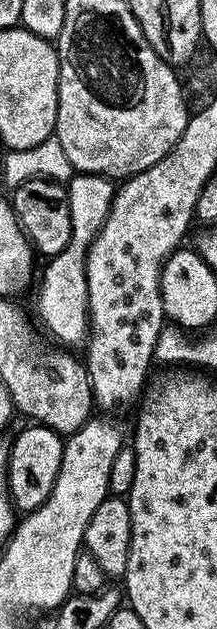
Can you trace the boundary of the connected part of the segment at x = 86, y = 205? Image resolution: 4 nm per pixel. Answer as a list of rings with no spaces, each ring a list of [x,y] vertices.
[[[72,174],[66,184],[69,197],[69,217],[73,221],[69,245],[59,255],[52,256],[41,275],[37,295],[37,313],[42,323],[59,341],[67,345],[82,344],[89,335],[87,255],[91,243],[109,217],[115,199],[116,184],[106,175]]]

